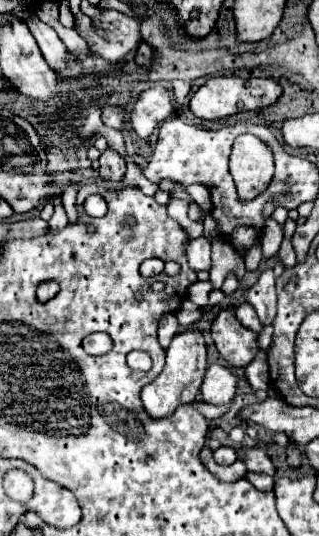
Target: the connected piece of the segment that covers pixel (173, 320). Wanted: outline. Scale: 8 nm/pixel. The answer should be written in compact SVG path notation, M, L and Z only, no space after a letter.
M165 313L165 315L161 317L161 323L159 323L159 343L161 343L163 349L169 347L173 335L178 333L179 330L179 321L177 321L177 317L175 317L173 313Z

